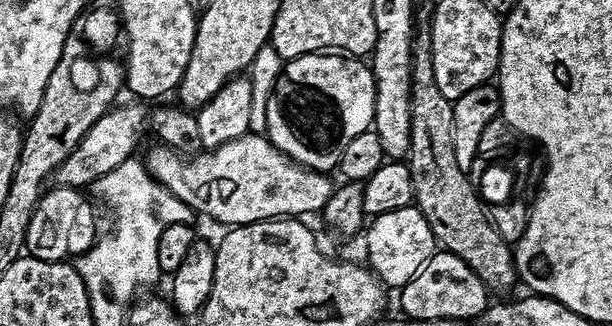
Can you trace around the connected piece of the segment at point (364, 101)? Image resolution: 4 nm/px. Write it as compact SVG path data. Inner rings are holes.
M318 53L316 55L304 55L298 59L290 59L284 64L281 75L275 81L274 91L271 93L270 100L267 101L266 109L266 132L267 137L273 142L279 150L291 157L296 163L300 163L303 167L310 167L312 171L323 171L326 173L340 168L341 158L343 157L343 149L347 149L347 144L355 137L359 137L359 133L370 130L373 125L373 114L375 113L375 77L373 76L372 66L364 58L350 57L344 53Z

